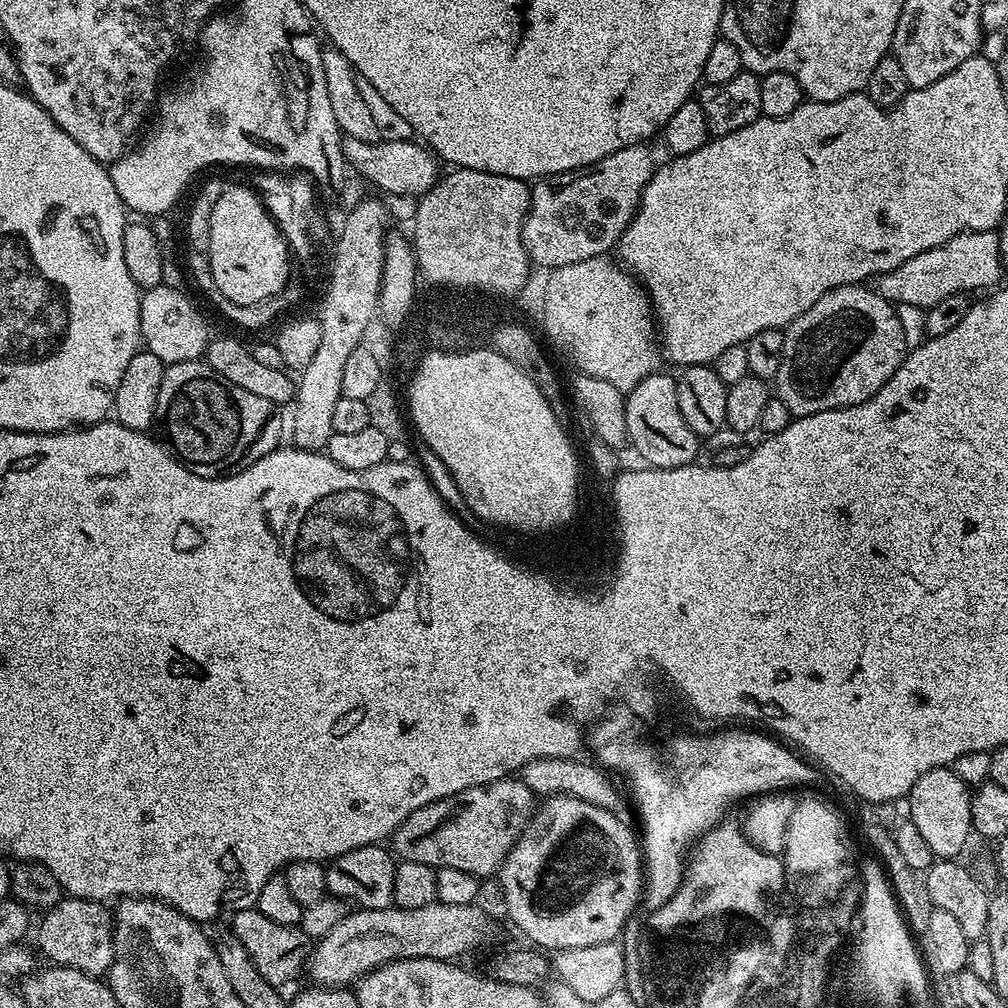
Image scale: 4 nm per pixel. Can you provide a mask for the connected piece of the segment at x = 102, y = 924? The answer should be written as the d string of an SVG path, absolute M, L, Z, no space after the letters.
M68 896L43 913L40 925L35 925L35 947L39 955L45 956L49 965L58 968L73 968L87 976L107 977L112 963L116 961L114 951L114 916L99 900L83 900Z

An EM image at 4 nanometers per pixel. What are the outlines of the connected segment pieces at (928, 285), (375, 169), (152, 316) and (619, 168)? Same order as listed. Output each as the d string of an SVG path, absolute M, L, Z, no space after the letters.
M995 231L959 232L942 246L922 250L922 254L914 254L914 258L902 262L902 266L875 277L874 287L894 306L905 304L908 308L927 310L955 292L973 294L979 288L995 289L1001 283L1003 272L1006 266L1000 261L1000 237Z
M344 136L340 141L340 149L345 165L351 171L353 168L361 181L369 180L374 187L381 188L382 193L387 195L419 198L427 194L442 175L437 157L423 143L412 138L406 141L386 141L381 138L376 144L371 144L362 142L362 138Z
M162 283L157 288L147 289L140 298L140 338L143 347L158 354L166 366L201 359L208 351L208 324L184 294L181 289Z
M635 144L594 162L588 168L563 172L557 176L541 176L531 185L528 213L522 226L522 242L529 261L535 267L537 264L540 268L551 270L611 253L611 248L613 251L619 245L620 236L634 218L653 171L651 150L644 144Z

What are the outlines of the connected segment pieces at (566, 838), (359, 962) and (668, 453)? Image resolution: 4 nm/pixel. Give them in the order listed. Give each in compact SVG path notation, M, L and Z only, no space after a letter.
M549 796L541 804L498 873L509 918L537 949L549 953L613 943L641 903L644 865L637 833L633 829L631 832L617 813L590 806L582 798Z
M433 902L418 906L418 910L393 906L349 911L330 934L315 941L306 965L307 975L312 975L313 985L344 988L355 985L361 976L367 976L392 960L434 958L455 961L460 958L456 956L478 947L492 932L492 920L480 907L479 903L450 906Z
M664 370L652 372L638 386L634 386L626 394L624 401L626 414L627 443L636 447L645 465L654 468L681 468L697 459L701 441L686 426L686 418L682 418L682 409L678 406L678 390L676 376L667 376Z

